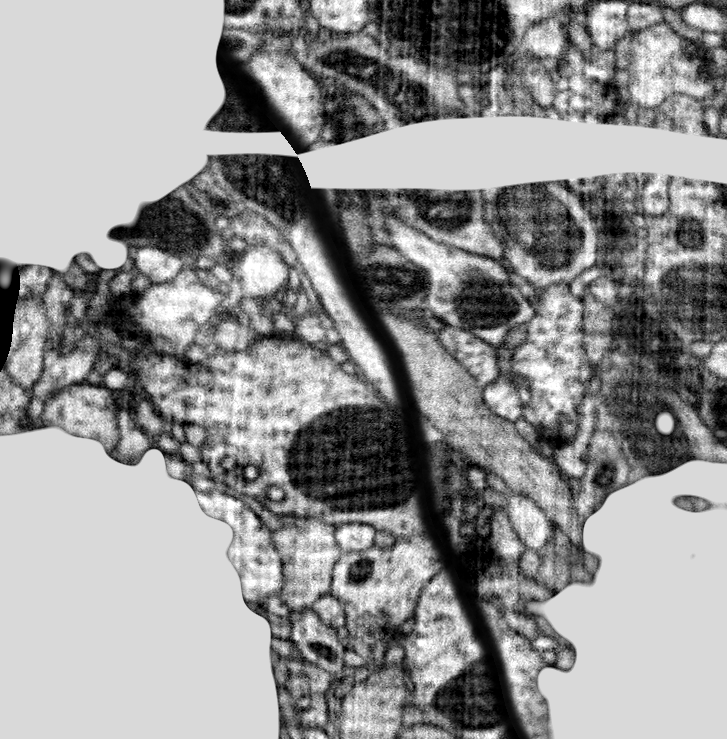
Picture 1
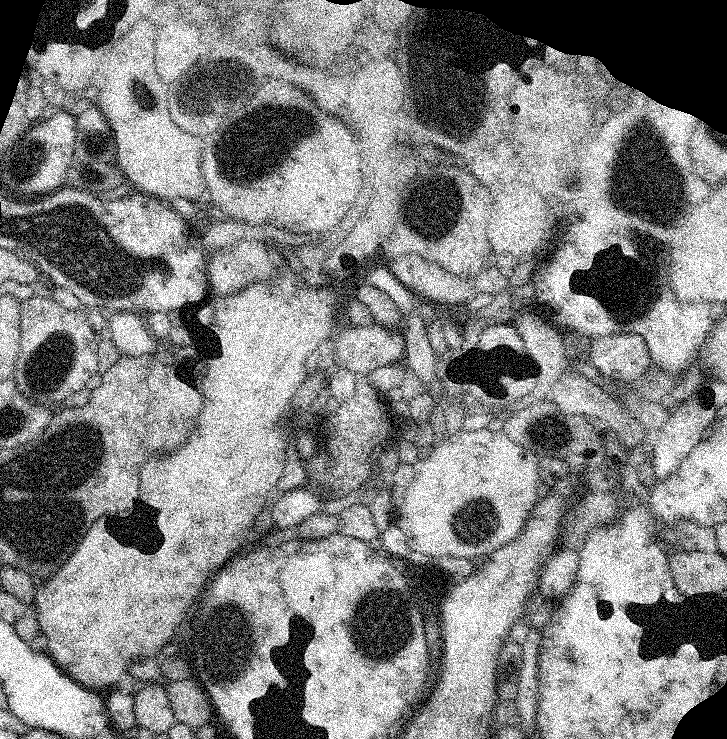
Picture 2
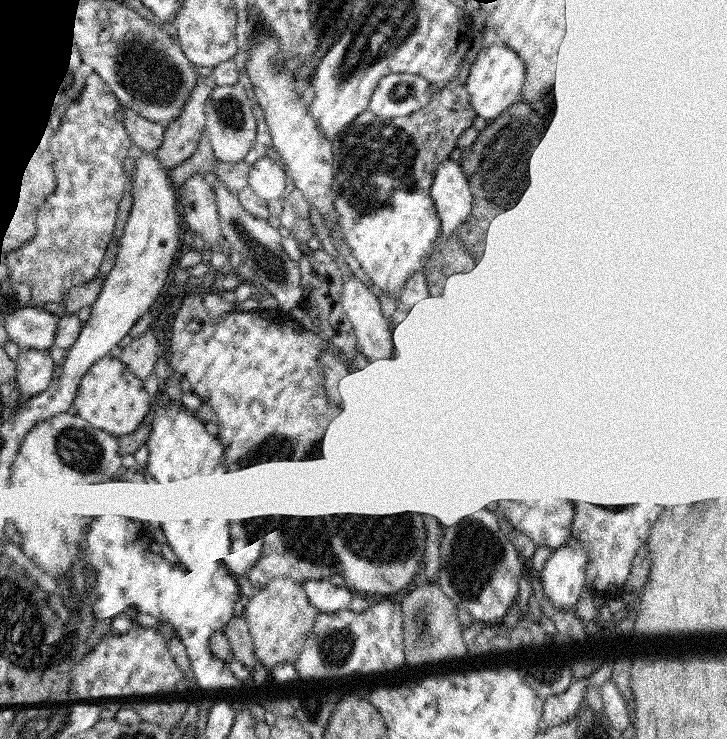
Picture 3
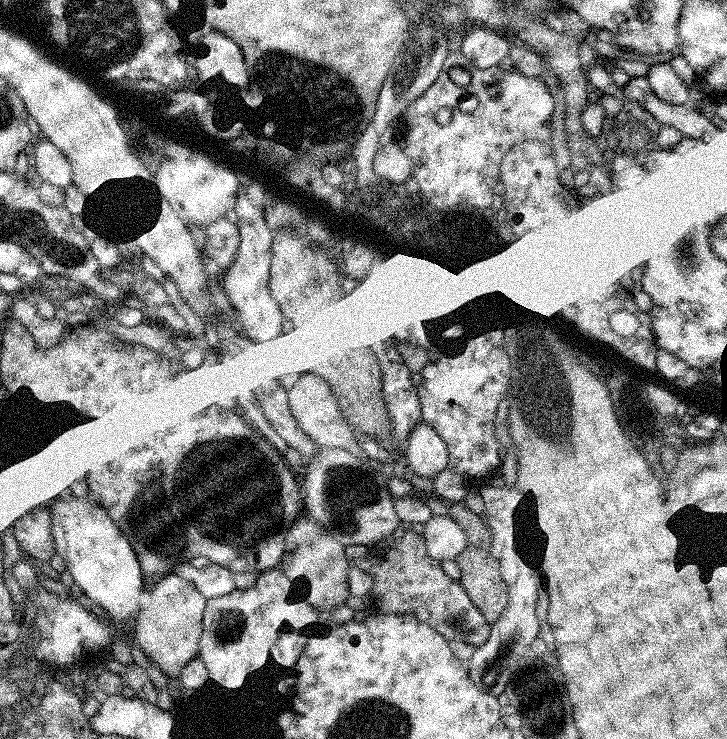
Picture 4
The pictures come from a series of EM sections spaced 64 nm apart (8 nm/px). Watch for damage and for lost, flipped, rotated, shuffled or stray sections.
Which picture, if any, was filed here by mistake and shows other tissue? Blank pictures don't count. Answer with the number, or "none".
2

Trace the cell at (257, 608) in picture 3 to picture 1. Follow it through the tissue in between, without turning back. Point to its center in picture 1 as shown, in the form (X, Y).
(307, 548)

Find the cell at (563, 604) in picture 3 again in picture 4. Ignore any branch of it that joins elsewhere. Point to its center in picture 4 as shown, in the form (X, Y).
(426, 453)

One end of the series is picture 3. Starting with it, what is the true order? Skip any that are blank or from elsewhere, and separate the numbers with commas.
3, 4, 1

